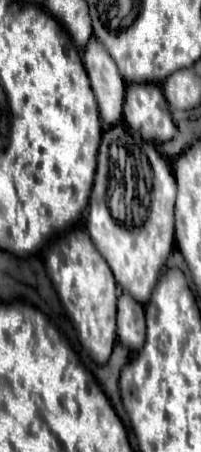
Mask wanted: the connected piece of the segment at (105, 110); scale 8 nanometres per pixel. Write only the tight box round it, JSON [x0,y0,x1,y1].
[83,37,125,125]

